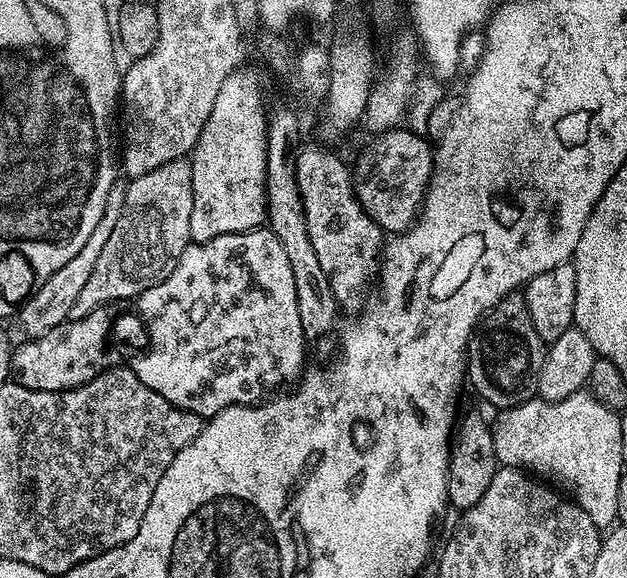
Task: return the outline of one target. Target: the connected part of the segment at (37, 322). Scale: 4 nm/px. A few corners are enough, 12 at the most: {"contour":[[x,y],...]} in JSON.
{"contour":[[124,185],[107,205],[81,254],[23,301],[17,320],[44,336],[71,316],[117,218]]}

